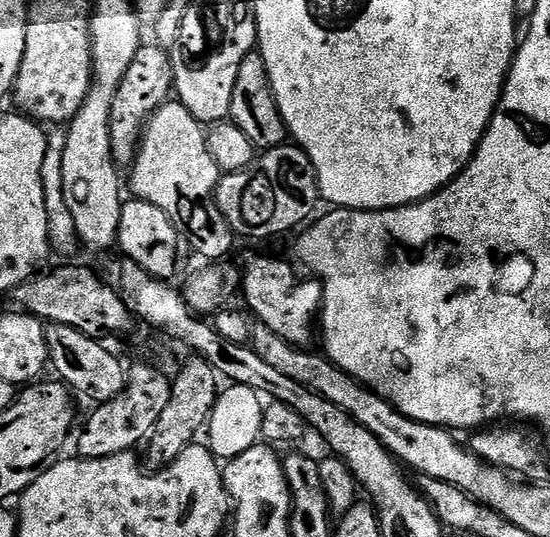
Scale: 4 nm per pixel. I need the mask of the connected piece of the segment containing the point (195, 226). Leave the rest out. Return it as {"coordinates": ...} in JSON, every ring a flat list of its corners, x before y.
{"coordinates":[[168,100,150,117,146,132,142,135,142,144,138,155,134,157,130,174,130,186,134,189,135,199,156,204,174,222,179,235,199,254,202,260,222,260,236,243,236,235,224,220,214,194,218,190,220,171,216,160,212,160,212,152,206,143,207,131,203,123,198,122,188,108,184,108,177,100]]}

